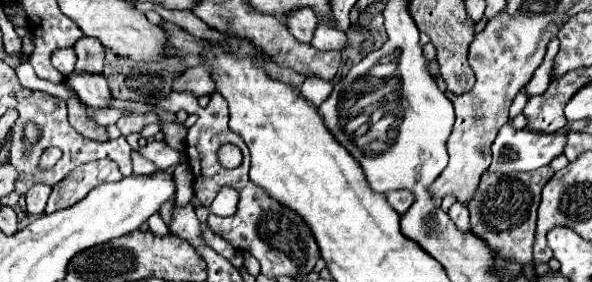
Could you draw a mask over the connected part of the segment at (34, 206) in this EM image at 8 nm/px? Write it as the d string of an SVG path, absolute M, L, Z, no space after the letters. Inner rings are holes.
M36 183L34 187L30 187L30 191L26 193L26 211L32 215L42 215L50 189L52 189L50 185L42 185L42 183Z

